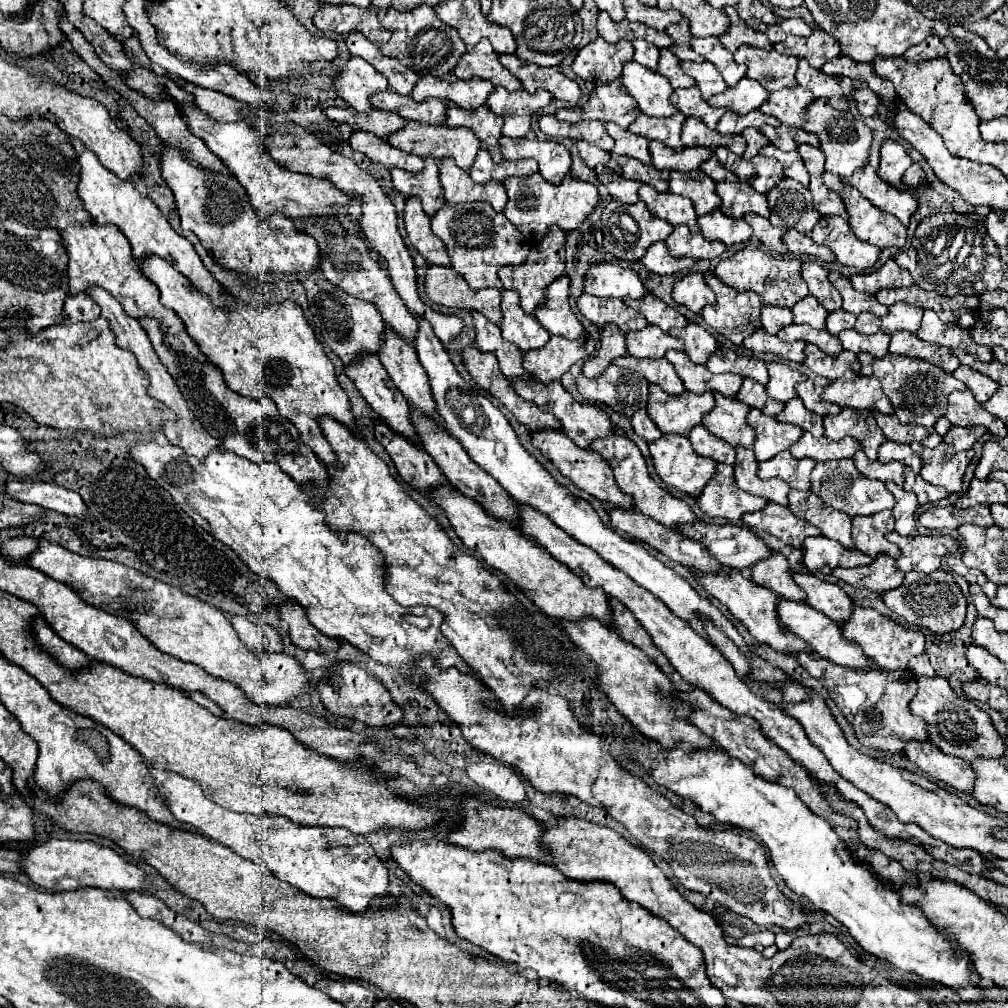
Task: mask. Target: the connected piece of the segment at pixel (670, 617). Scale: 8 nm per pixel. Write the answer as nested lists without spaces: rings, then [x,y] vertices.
[[[522,508],[522,510],[524,510],[524,512],[522,512],[522,528],[520,528],[520,532],[526,534],[526,536],[530,536],[530,538],[534,538],[534,540],[536,540],[542,548],[546,548],[558,562],[566,564],[576,576],[582,576],[582,580],[584,580],[590,588],[602,588],[604,592],[608,592],[610,598],[616,598],[616,600],[622,602],[628,610],[632,610],[632,614],[636,616],[636,620],[650,632],[654,644],[664,652],[664,656],[672,662],[672,666],[676,668],[676,672],[678,672],[686,682],[690,682],[690,684],[694,684],[694,686],[706,690],[718,704],[722,704],[722,706],[728,708],[730,712],[740,714],[740,716],[750,716],[750,718],[754,718],[754,720],[760,724],[762,734],[764,734],[766,738],[774,740],[774,744],[778,744],[794,762],[802,764],[802,766],[810,772],[810,776],[812,776],[814,780],[818,780],[820,784],[830,784],[830,786],[834,786],[836,792],[838,792],[844,800],[858,804],[858,806],[864,810],[864,814],[866,814],[868,822],[872,824],[872,828],[878,830],[878,832],[882,832],[886,838],[898,838],[898,840],[912,842],[912,844],[924,846],[924,848],[938,848],[938,846],[942,846],[940,840],[934,840],[928,832],[924,832],[922,828],[918,828],[918,824],[904,824],[904,822],[900,822],[900,820],[894,816],[894,812],[892,812],[886,804],[882,804],[882,802],[870,798],[866,792],[858,790],[854,784],[850,784],[848,780],[844,780],[844,778],[830,766],[830,762],[826,760],[826,756],[822,754],[822,750],[820,750],[818,746],[814,746],[814,744],[808,740],[808,736],[806,736],[802,724],[800,724],[796,718],[788,716],[788,714],[782,712],[776,704],[772,704],[772,702],[768,702],[768,700],[756,696],[750,688],[746,688],[746,684],[736,676],[732,664],[722,656],[722,652],[720,652],[718,648],[714,648],[712,644],[708,644],[706,640],[702,640],[702,636],[698,636],[684,620],[678,620],[678,616],[674,616],[674,614],[666,608],[666,604],[662,604],[656,596],[652,596],[648,590],[644,590],[644,588],[638,586],[634,580],[630,580],[624,572],[616,570],[616,568],[610,566],[608,562],[604,562],[594,550],[586,548],[584,544],[578,544],[574,538],[570,538],[566,532],[562,532],[556,524],[550,524],[550,520],[546,520],[546,516],[538,516],[538,512],[530,512],[530,508]]]

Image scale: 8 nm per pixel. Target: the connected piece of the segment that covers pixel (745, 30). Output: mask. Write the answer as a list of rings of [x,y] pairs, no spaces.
[[[724,8],[724,12],[730,16],[730,22],[732,22],[730,32],[726,32],[726,36],[720,36],[720,42],[728,52],[736,52],[740,46],[754,46],[754,48],[764,48],[764,50],[774,48],[772,42],[764,34],[758,34],[756,30],[748,28],[734,8]]]

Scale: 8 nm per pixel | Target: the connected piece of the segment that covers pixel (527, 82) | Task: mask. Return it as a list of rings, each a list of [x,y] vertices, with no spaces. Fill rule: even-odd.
[[[500,56],[500,62],[522,82],[522,86],[534,94],[538,88],[548,90],[554,98],[576,104],[582,98],[580,86],[566,78],[558,68],[538,68],[536,64],[526,64],[518,56]]]

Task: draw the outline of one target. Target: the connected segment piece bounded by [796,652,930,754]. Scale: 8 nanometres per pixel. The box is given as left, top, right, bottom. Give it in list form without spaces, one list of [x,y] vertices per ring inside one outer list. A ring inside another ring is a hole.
[[[800,652],[796,658],[808,670],[810,676],[818,678],[824,684],[830,698],[836,702],[836,706],[846,716],[846,720],[852,724],[856,738],[860,740],[862,746],[884,750],[890,754],[902,754],[904,744],[908,740],[928,742],[930,734],[926,722],[914,716],[908,708],[910,700],[916,696],[916,676],[910,670],[856,672],[806,652]]]

